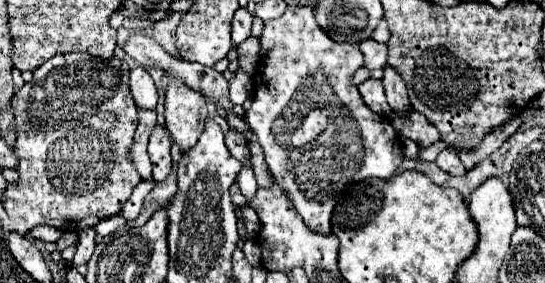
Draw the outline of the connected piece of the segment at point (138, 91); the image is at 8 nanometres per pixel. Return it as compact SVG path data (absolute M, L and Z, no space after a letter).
M141 66L131 68L129 86L131 86L131 94L133 94L133 100L135 100L137 106L155 108L155 104L157 104L157 88L153 84L153 78L145 72L145 68L141 68Z

